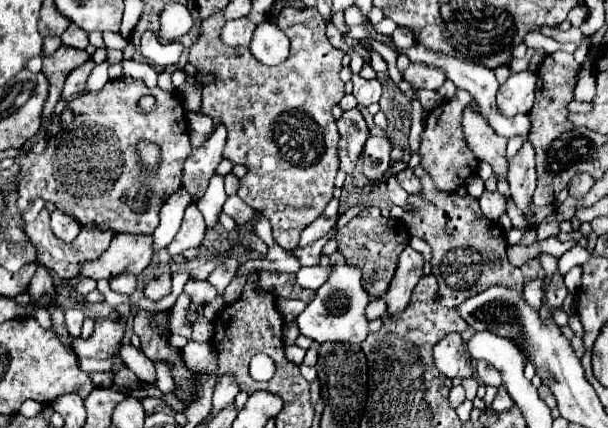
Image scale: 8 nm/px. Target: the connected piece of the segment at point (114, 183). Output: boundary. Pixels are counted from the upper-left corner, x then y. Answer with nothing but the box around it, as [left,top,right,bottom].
[17,76,191,234]

